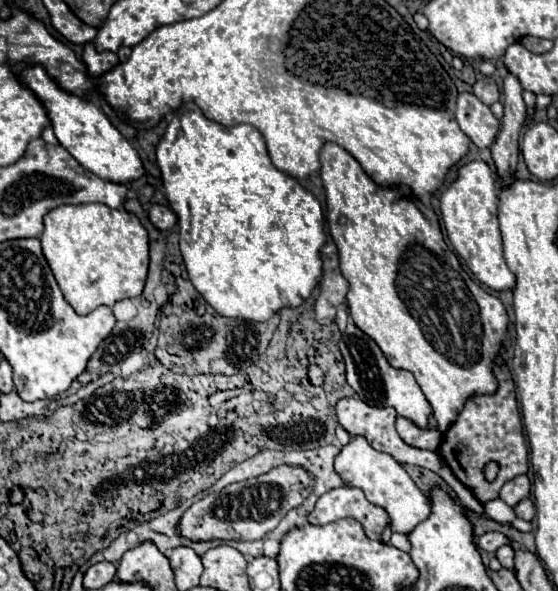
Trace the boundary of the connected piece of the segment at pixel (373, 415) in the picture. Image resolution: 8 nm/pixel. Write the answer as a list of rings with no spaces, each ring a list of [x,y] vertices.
[[[351,396],[351,398],[341,398],[339,402],[337,402],[337,420],[339,420],[339,424],[351,434],[351,436],[365,436],[367,438],[367,442],[377,450],[377,452],[385,452],[385,454],[391,454],[399,464],[415,464],[415,466],[421,466],[421,468],[427,468],[427,470],[431,470],[431,472],[435,472],[435,474],[439,474],[453,490],[455,490],[455,494],[457,494],[457,498],[459,498],[459,502],[465,506],[465,508],[469,508],[471,512],[475,512],[477,516],[481,516],[481,518],[487,518],[485,516],[485,512],[483,512],[483,506],[473,498],[473,494],[451,474],[451,470],[449,470],[449,466],[439,458],[439,454],[437,452],[433,452],[433,450],[421,450],[421,448],[415,448],[415,446],[409,446],[407,442],[403,442],[401,440],[401,436],[397,434],[397,430],[395,430],[395,418],[397,418],[397,412],[393,410],[393,408],[389,408],[389,406],[385,406],[385,408],[375,408],[375,406],[369,406],[369,404],[365,404],[363,400],[359,400],[357,396]]]

